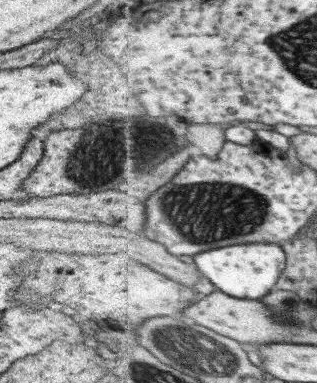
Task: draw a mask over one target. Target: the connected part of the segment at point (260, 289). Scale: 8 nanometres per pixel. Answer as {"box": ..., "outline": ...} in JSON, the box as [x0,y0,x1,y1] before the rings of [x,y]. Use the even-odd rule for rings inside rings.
{"box":[193,242,287,299],"outline":[[[256,242],[211,249],[193,257],[200,273],[219,290],[243,299],[261,299],[276,289],[279,278],[286,272],[287,258],[282,243]]]}

